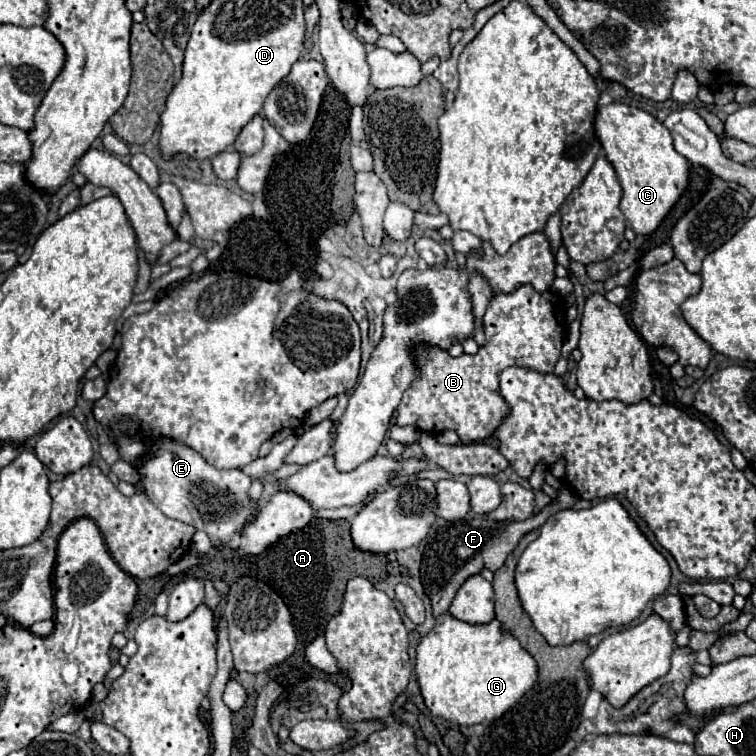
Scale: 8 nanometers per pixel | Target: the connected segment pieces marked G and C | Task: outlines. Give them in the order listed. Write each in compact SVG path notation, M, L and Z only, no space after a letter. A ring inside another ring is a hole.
M443 616L443 620L439 620L433 626L433 630L419 640L415 672L429 712L457 726L483 724L503 716L537 682L535 660L519 646L519 642L511 634L499 628L497 620L475 626L475 624L465 624L453 616Z
M611 102L607 106L597 106L593 128L595 128L595 136L599 138L599 142L605 150L607 160L613 164L617 178L621 182L623 198L621 198L619 208L625 216L626 226L635 230L635 234L651 234L653 230L657 230L657 226L663 222L667 212L673 208L673 204L679 200L679 196L687 188L687 182L689 182L687 158L683 158L679 152L675 152L669 130L655 116L651 116L645 110L627 106L627 104Z

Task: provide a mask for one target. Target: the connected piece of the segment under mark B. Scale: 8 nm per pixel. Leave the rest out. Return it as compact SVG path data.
M521 286L511 294L493 294L489 300L483 328L485 344L477 354L451 356L433 344L415 344L413 362L417 376L405 390L397 408L397 426L415 426L421 432L455 430L463 444L485 440L501 424L507 404L497 394L499 374L507 366L527 366L539 372L553 372L563 344L561 308L563 300L553 292L537 292L533 286Z

